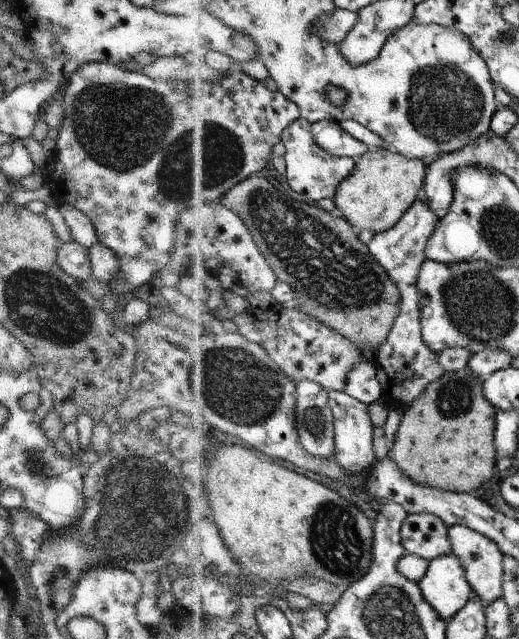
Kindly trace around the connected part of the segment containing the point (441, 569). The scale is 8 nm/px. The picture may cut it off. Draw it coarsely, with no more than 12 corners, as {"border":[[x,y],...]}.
{"border":[[455,554],[420,585],[445,621],[476,597]]}

